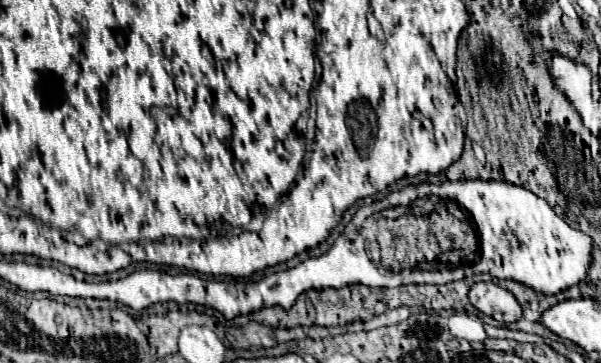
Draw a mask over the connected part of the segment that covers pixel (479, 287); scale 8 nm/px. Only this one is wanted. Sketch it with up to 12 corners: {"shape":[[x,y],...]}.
{"shape":[[476,282],[474,308],[498,322],[522,318],[520,302],[496,282]]}

